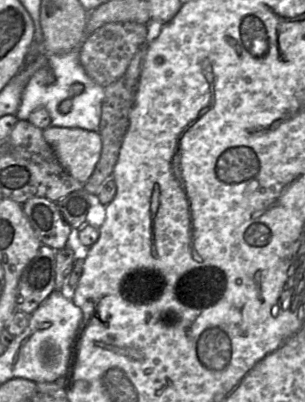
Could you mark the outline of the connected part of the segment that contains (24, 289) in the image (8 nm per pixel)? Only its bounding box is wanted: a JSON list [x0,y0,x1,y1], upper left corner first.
[16,244,56,315]

